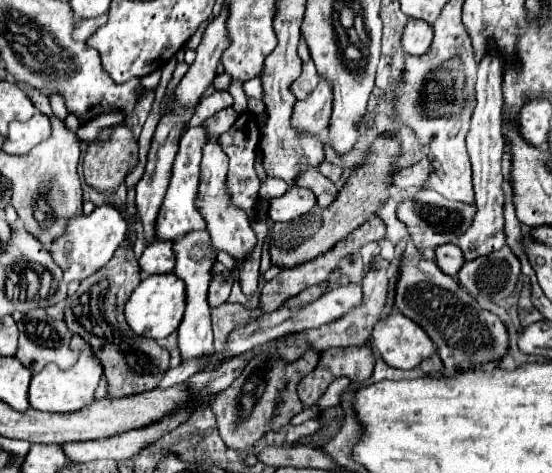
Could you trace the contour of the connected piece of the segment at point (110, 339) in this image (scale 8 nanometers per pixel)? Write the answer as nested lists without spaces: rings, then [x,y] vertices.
[[[128,231],[126,239],[120,243],[114,257],[92,277],[84,279],[78,291],[66,299],[64,319],[68,329],[80,333],[80,337],[92,345],[96,357],[100,357],[100,361],[104,363],[108,389],[112,389],[112,397],[108,399],[154,389],[168,369],[170,361],[168,351],[158,343],[154,343],[152,339],[136,337],[136,333],[132,333],[128,329],[128,323],[124,321],[124,301],[128,301],[132,289],[140,281],[142,273],[130,247],[130,231]]]

